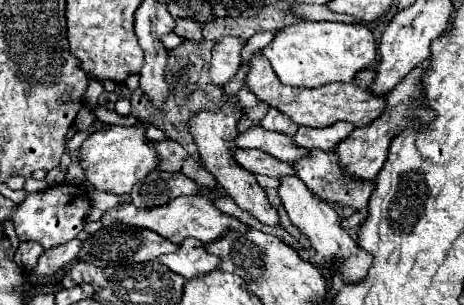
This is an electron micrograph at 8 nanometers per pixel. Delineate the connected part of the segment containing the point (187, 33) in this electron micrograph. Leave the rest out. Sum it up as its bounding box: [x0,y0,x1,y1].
[174,20,204,44]

